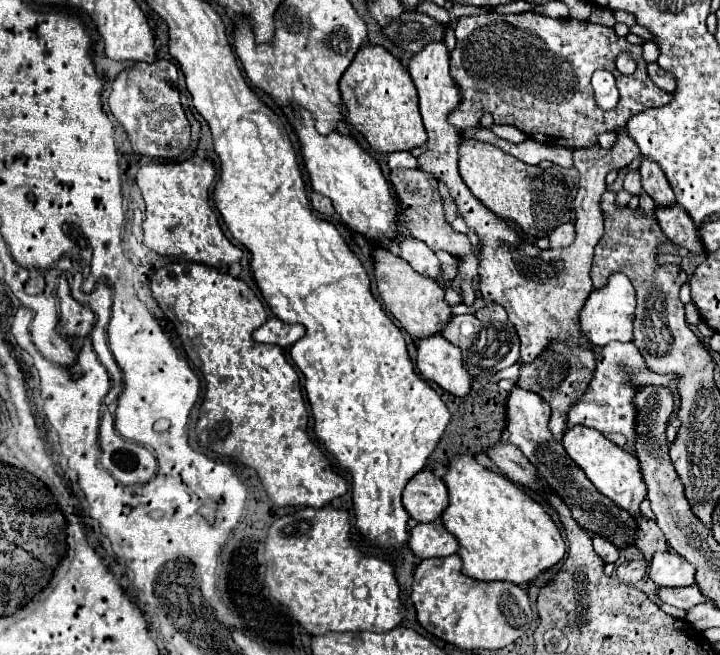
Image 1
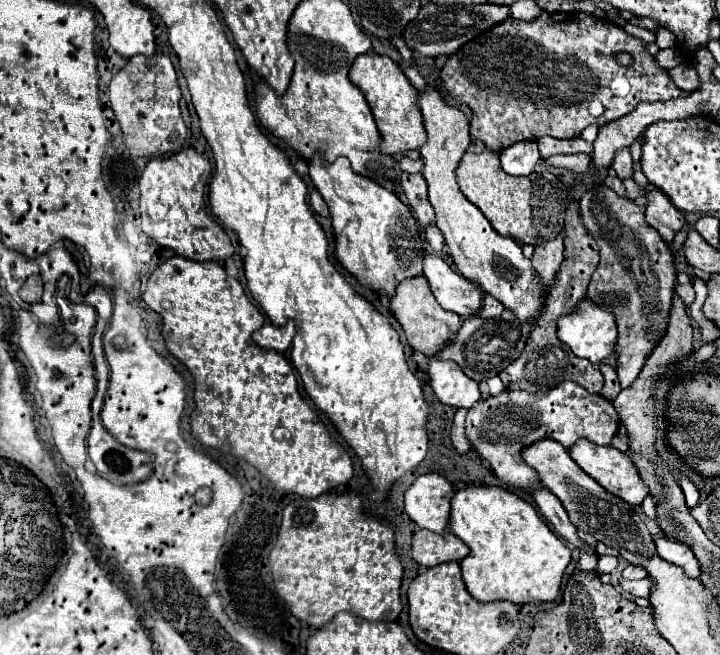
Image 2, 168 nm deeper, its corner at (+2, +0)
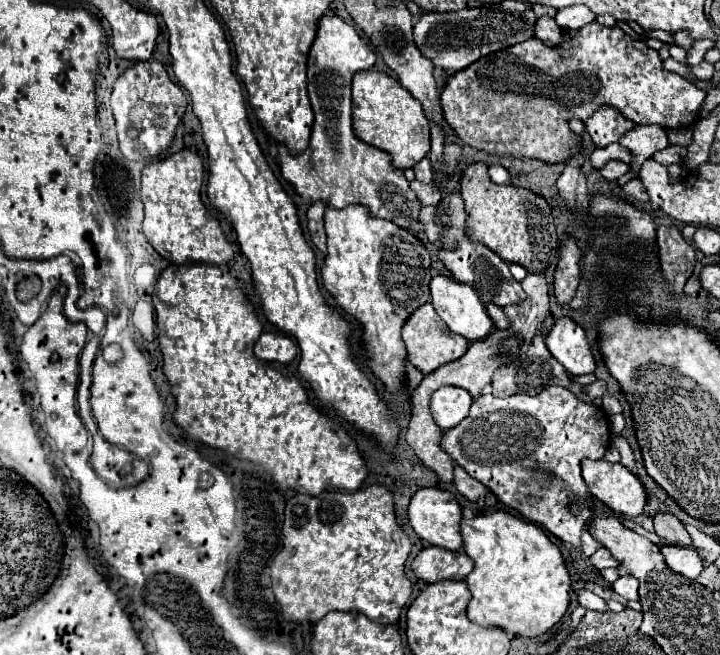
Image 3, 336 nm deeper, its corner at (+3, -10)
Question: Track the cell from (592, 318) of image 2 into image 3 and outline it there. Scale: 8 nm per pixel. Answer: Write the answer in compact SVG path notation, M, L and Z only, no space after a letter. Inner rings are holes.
M570 318L554 320L546 336L546 346L556 360L564 364L564 368L574 374L590 374L596 370L596 358L592 354L590 340L580 324Z

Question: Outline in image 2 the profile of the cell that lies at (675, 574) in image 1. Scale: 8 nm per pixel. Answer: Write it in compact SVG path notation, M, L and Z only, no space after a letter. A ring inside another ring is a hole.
M659 538L655 540L657 544L657 552L663 560L675 564L675 566L681 566L685 570L687 576L693 576L693 578L699 578L699 562L693 554L693 550L677 540L669 540L669 538Z

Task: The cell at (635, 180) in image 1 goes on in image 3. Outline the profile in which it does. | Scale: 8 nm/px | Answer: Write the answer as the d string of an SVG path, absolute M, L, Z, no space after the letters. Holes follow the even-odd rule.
M608 160L602 168L600 168L600 174L606 178L606 180L618 180L620 176L624 176L626 172L630 172L630 166L622 160Z

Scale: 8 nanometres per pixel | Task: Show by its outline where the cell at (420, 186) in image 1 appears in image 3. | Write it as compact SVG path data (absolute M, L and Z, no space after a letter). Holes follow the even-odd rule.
M412 180L410 188L414 190L414 194L416 194L416 198L420 200L422 206L434 206L434 204L440 202L440 192L434 184L422 184L418 180Z

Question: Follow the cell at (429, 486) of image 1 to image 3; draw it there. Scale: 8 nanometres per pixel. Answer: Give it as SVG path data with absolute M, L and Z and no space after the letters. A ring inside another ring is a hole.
M420 488L410 500L408 520L410 520L410 526L414 528L414 532L428 544L442 546L446 550L462 548L462 538L460 538L462 510L460 510L460 504L452 492L440 490L440 488Z

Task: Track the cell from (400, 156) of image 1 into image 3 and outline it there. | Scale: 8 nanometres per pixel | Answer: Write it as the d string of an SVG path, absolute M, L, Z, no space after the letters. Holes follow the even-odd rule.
M422 158L422 160L414 166L414 174L416 174L416 180L420 180L420 182L432 182L430 160L428 160L428 158Z

